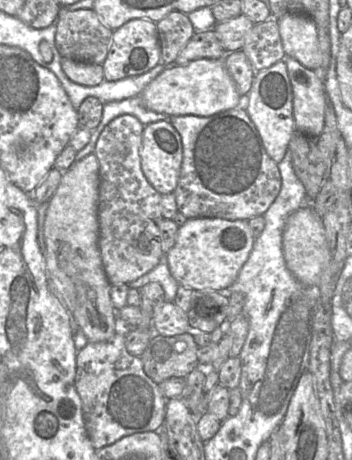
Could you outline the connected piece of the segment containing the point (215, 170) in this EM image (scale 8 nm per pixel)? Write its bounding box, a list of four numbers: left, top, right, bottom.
[167,106,281,220]

